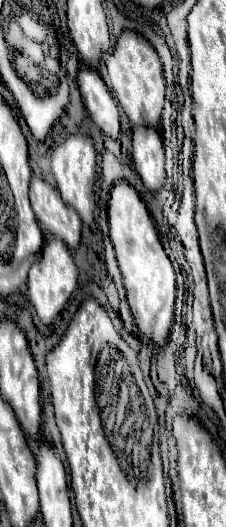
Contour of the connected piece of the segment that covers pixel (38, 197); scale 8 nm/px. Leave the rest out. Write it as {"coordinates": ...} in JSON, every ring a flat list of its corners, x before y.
{"coordinates":[[33,177,29,187,29,199,41,229,53,237,59,237,71,251,77,249,83,225,79,215,75,215,71,207,61,203,63,199,59,199,57,189,53,189,43,179]]}

